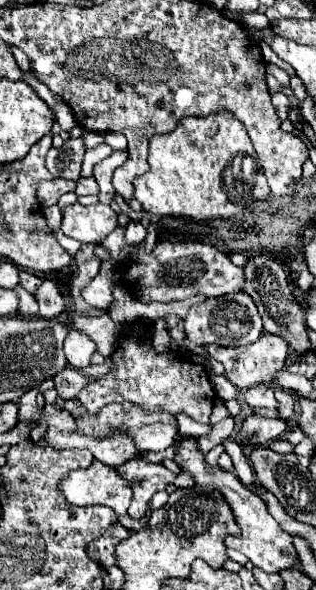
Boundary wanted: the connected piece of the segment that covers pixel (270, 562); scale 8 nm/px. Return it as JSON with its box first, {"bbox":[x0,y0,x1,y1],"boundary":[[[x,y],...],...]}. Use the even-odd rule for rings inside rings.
{"bbox":[173,439,299,573],"boundary":[[[181,439],[179,451],[177,451],[177,455],[175,455],[173,461],[179,467],[183,467],[185,471],[189,471],[193,475],[193,479],[195,479],[197,485],[205,485],[205,487],[211,487],[211,489],[219,489],[223,493],[223,497],[227,499],[227,503],[231,505],[233,515],[235,515],[235,521],[241,527],[241,535],[239,537],[227,537],[225,539],[225,545],[229,549],[241,551],[243,555],[249,557],[249,561],[255,567],[263,569],[265,573],[281,573],[281,571],[285,571],[289,567],[295,567],[295,563],[299,559],[297,559],[297,551],[293,547],[293,539],[291,539],[291,535],[287,531],[283,531],[279,527],[279,523],[267,511],[267,505],[263,503],[261,497],[257,497],[249,487],[245,487],[231,471],[223,471],[223,469],[215,469],[215,467],[205,467],[203,453],[199,453],[197,443],[193,443],[193,441]]]}

